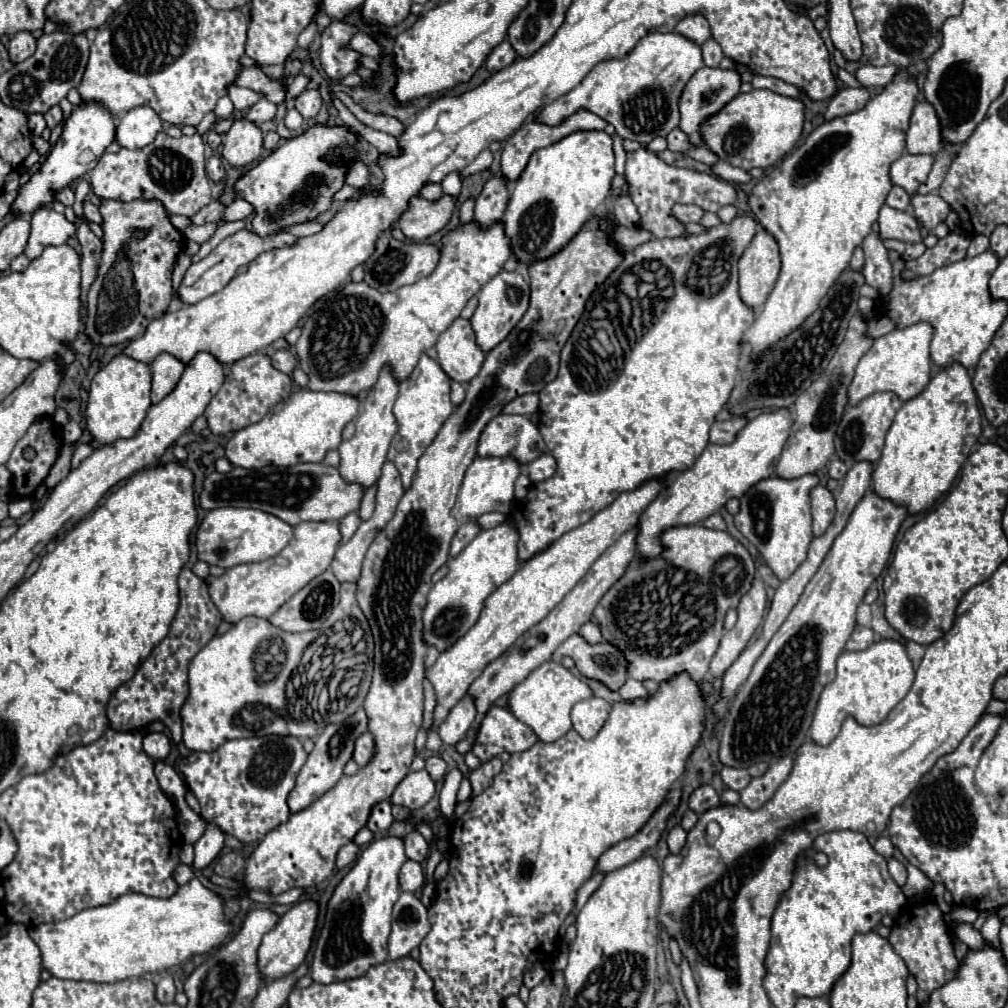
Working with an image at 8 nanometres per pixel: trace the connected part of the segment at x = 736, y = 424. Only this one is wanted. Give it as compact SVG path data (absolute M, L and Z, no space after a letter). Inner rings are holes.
M734 417L728 421L716 421L710 429L710 441L712 443L730 443L734 441L738 429L742 429L742 425L746 425L746 419L742 417Z

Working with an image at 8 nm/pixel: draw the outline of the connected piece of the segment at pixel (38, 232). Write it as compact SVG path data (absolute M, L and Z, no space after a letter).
M42 207L30 217L30 237L24 249L28 259L36 259L48 245L64 245L76 231L76 225L70 223L62 213L56 213L50 207Z

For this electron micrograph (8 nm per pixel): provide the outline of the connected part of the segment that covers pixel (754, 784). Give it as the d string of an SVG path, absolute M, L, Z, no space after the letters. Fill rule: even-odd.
M782 757L774 765L770 765L764 775L752 779L748 787L740 791L742 805L746 805L748 809L760 809L776 793L782 781L786 781L786 777L790 775L790 769L792 769L790 757Z

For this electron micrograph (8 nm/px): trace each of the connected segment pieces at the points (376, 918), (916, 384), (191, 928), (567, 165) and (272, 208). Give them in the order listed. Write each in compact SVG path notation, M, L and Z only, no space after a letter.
M388 835L376 839L366 845L354 867L336 885L328 901L324 925L316 939L314 959L310 965L310 977L316 983L334 983L362 977L372 965L388 959L386 941L390 935L392 907L400 895L398 873L404 861L406 855L402 837Z
M914 323L904 329L894 329L882 337L878 337L872 349L860 359L856 367L856 375L848 389L850 405L858 405L864 397L878 391L892 391L902 401L916 397L928 385L932 377L930 367L930 339L934 335L934 327L930 323Z
M198 879L182 885L172 897L156 899L142 893L126 893L110 905L84 909L70 919L58 923L46 923L30 929L30 937L42 951L42 965L54 977L94 983L116 983L130 977L142 977L146 973L162 973L170 967L184 963L192 955L204 955L232 933L232 923L224 915L224 899L206 889Z
M574 131L544 149L536 149L510 189L510 201L502 219L520 263L530 265L538 257L550 257L554 249L562 249L582 229L586 217L606 199L612 177L612 137L604 131Z
M314 125L306 129L302 135L288 139L284 145L274 149L264 161L252 167L238 183L236 193L252 203L256 217L252 219L252 229L266 237L278 233L286 225L306 223L316 219L320 213L332 207L332 195L344 185L346 165L334 163L328 165L322 157L328 151L340 149L344 157L352 155L352 145L356 143L356 135L352 135L346 127L326 127Z

